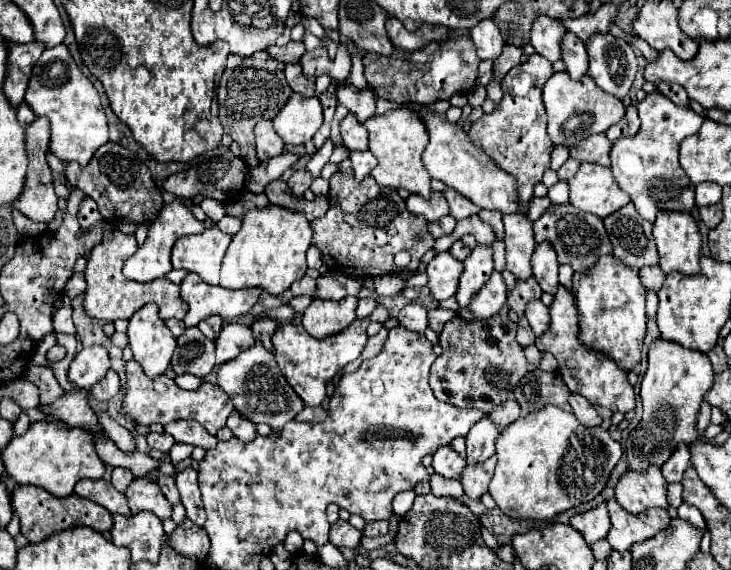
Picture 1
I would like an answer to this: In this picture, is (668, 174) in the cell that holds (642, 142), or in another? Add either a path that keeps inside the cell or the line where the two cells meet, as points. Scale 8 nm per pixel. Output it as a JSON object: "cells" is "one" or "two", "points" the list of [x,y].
{"cells":"one","points":[[661,151]]}

